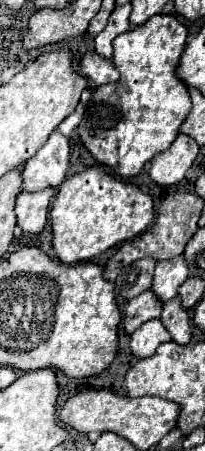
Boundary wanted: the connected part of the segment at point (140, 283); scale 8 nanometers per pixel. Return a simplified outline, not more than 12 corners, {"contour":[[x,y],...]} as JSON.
{"contour":[[145,257],[121,269],[105,269],[117,295],[133,299],[151,287],[155,265]]}

